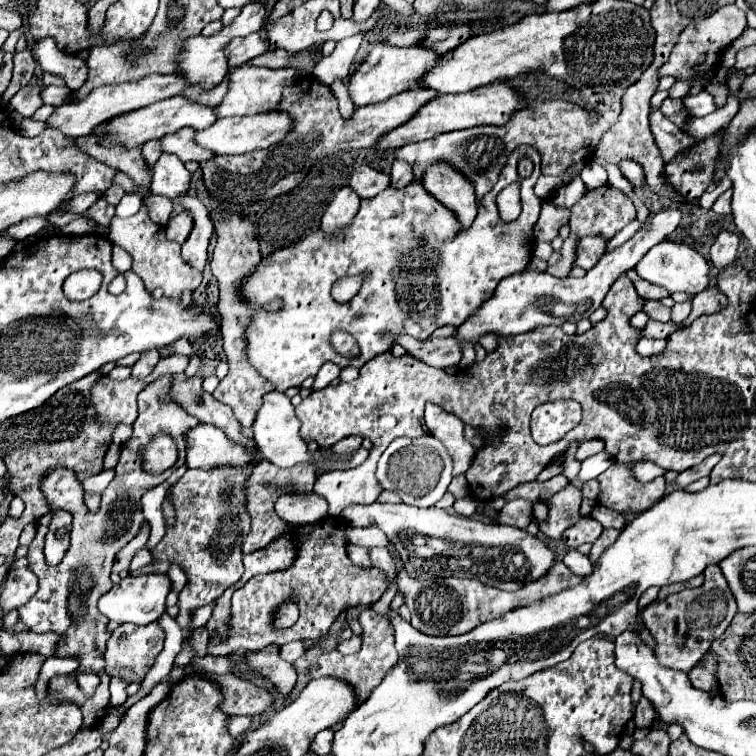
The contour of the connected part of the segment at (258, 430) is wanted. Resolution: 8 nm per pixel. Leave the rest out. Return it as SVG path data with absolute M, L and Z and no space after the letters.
M268 392L264 396L264 402L256 414L256 422L252 424L252 432L254 432L254 440L260 446L260 452L266 460L270 460L272 464L276 464L278 468L292 468L296 462L308 462L310 454L306 444L300 438L300 422L294 414L294 406L290 404L290 398L282 392Z

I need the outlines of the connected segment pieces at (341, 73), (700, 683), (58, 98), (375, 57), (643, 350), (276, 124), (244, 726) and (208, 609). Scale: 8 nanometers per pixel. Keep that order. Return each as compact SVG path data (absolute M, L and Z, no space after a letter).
M356 34L356 36L350 36L346 40L340 40L336 44L336 50L332 52L332 56L322 58L316 64L316 70L312 72L314 78L318 82L322 82L322 84L330 84L336 78L346 78L348 70L350 70L350 64L354 60L356 52L358 52L360 42L362 42L362 34Z
M708 650L706 656L688 672L688 678L692 682L692 686L696 686L698 690L718 690L718 678L716 678L716 670L718 670L718 656Z
M42 86L40 98L44 98L44 104L52 104L52 106L60 106L70 102L70 90L64 86Z
M377 44L365 57L364 62L358 66L354 76L348 80L350 98L356 106L382 102L390 96L396 96L396 94L408 90L408 86L412 86L412 82L416 82L416 78L420 78L420 74L428 74L428 70L432 70L432 66L436 66L436 62L440 62L440 54L436 54L434 50L428 50L426 46L396 48L396 46Z
M642 338L636 346L636 352L640 356L658 356L666 350L666 340L652 340L652 338Z
M262 112L252 116L232 116L232 118L218 118L210 128L196 132L196 142L202 148L212 150L214 154L244 154L254 150L264 150L276 142L282 142L292 130L292 118L284 112Z
M232 716L230 724L228 724L228 730L230 730L230 734L234 738L238 738L238 736L242 738L250 730L250 726L252 726L252 718L250 716Z
M210 602L208 606L202 606L202 608L196 609L194 616L192 616L192 626L190 626L190 630L194 631L204 626L204 624L210 620L212 610L214 610L214 602Z

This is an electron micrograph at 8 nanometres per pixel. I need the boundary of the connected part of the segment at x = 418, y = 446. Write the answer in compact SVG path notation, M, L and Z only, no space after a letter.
M432 434L420 438L396 438L380 456L376 478L384 490L392 490L404 504L430 508L446 492L452 476L452 460L440 440Z

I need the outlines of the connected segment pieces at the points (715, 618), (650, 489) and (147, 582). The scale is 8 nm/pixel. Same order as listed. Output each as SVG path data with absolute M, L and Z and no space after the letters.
M708 566L706 580L700 588L686 588L668 596L658 604L650 604L642 610L644 624L656 638L656 656L662 666L688 672L710 648L710 644L728 628L736 614L736 600L728 588L728 582L718 566Z
M612 464L596 480L600 484L596 502L620 514L640 514L664 496L664 476L642 484L620 464Z
M142 574L142 576L126 576L118 584L108 590L108 594L102 594L98 600L98 610L118 624L132 622L132 624L150 624L160 618L160 614L166 610L166 594L170 592L170 580L164 574Z

